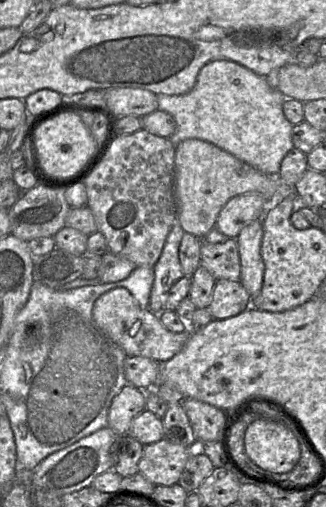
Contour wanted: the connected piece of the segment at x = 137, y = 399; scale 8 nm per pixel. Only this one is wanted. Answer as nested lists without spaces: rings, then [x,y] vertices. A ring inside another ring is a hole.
[[[131,384],[117,394],[108,412],[108,427],[118,436],[128,434],[132,420],[146,409],[146,392]]]

